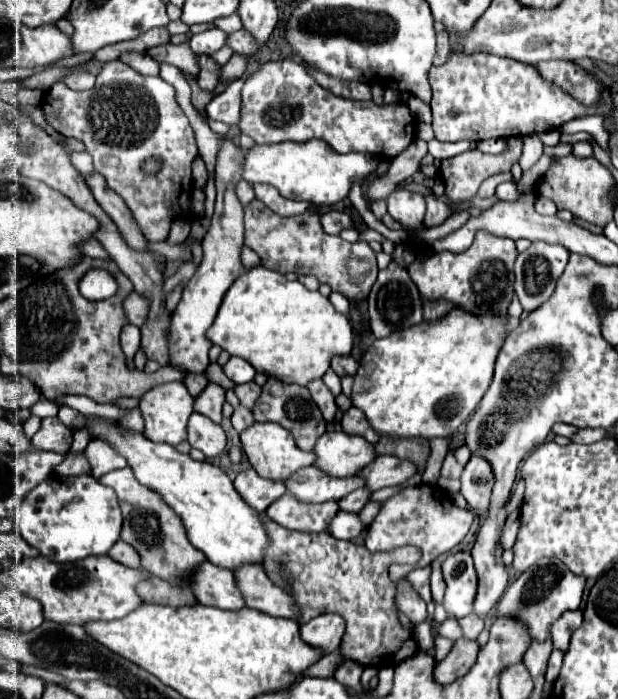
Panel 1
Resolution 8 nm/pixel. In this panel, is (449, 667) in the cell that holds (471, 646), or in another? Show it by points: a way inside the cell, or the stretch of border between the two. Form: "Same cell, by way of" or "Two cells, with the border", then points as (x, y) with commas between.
Same cell, by way of (461, 658)

